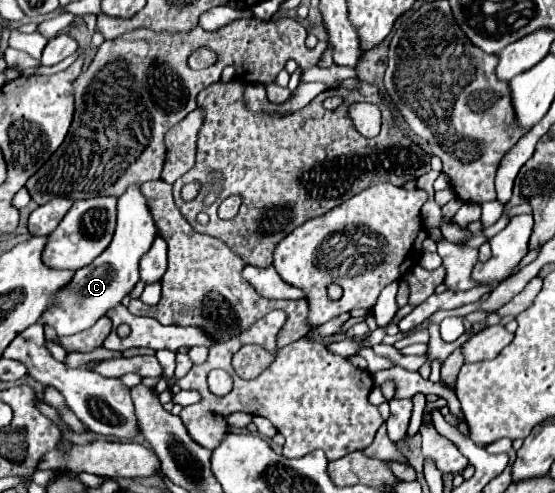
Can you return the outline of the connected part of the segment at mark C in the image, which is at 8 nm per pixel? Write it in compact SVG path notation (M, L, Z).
M130 186L122 198L118 198L118 224L110 246L86 268L76 270L66 286L56 290L50 306L42 314L42 322L52 326L58 336L70 336L90 328L110 308L118 306L124 296L130 296L140 280L140 260L150 250L156 236L156 226L150 216L146 198L138 186Z

